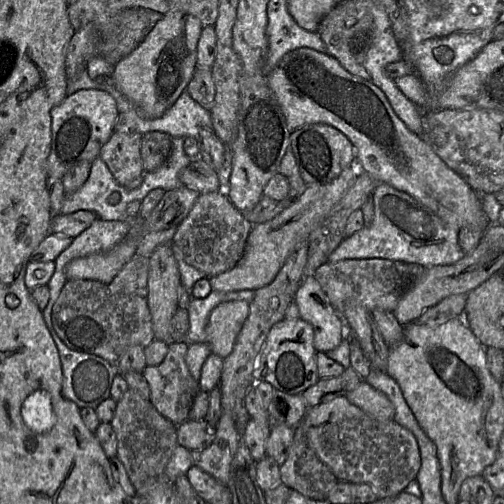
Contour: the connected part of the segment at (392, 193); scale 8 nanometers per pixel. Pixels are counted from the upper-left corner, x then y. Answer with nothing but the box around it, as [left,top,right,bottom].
[327,184,464,267]

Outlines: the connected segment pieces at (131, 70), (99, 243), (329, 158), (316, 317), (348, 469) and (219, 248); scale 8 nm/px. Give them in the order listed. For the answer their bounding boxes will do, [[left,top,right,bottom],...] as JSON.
[[111,11,203,119],[47,219,132,304],[290,124,356,186],[294,274,346,352],[300,397,421,499],[172,192,253,277]]

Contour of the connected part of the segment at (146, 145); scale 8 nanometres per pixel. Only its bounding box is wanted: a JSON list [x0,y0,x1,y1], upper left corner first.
[141,132,173,173]

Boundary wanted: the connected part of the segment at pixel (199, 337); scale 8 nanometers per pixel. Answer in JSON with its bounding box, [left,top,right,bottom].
[184,290,255,344]

